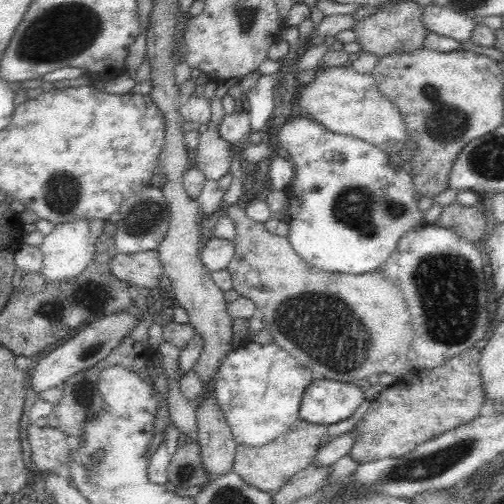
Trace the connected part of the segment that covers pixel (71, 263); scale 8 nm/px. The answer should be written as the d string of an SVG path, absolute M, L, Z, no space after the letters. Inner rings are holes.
M89 221L58 224L39 248L43 255L41 275L46 283L76 278L92 262L96 238L90 235Z

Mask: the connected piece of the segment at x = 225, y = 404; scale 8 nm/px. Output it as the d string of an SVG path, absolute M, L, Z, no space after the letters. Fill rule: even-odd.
M245 341L226 354L226 358L220 362L220 368L216 370L214 380L203 386L202 392L196 396L194 406L198 408L208 395L214 395L216 405L222 409L222 414L237 444L259 447L272 442L298 422L302 394L313 379L314 375L308 367L301 365L296 358L276 343Z

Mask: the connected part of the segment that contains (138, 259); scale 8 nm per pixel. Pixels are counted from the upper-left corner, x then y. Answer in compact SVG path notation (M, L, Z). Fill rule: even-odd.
M157 250L138 252L138 254L117 254L112 258L112 274L130 286L158 290L163 268Z

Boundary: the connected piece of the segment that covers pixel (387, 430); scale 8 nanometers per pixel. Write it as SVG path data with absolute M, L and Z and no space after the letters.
M472 347L436 368L411 370L370 401L369 409L354 426L354 442L348 455L356 464L384 458L402 458L419 444L469 423L486 403L480 377L481 349Z

